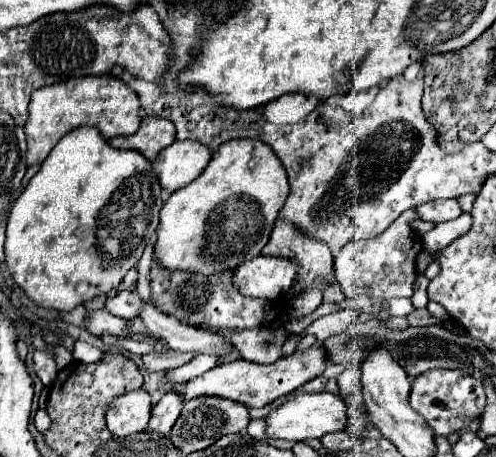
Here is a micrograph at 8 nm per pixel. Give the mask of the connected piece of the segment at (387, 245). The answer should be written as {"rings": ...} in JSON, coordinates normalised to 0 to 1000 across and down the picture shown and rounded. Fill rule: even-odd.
{"rings":[[[819,460],[802,481],[794,481],[782,503],[742,525],[702,530],[681,565],[673,565],[673,604],[694,630],[698,648],[738,643],[750,652],[790,652],[790,648],[831,648],[831,621],[839,613],[839,560],[847,551],[847,530],[823,495],[823,481],[835,481],[831,460]]]}

